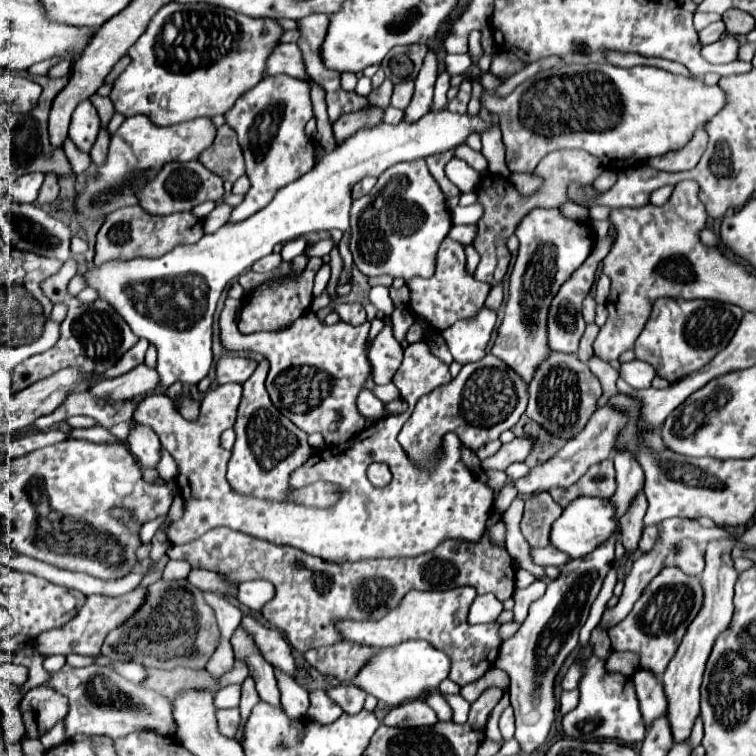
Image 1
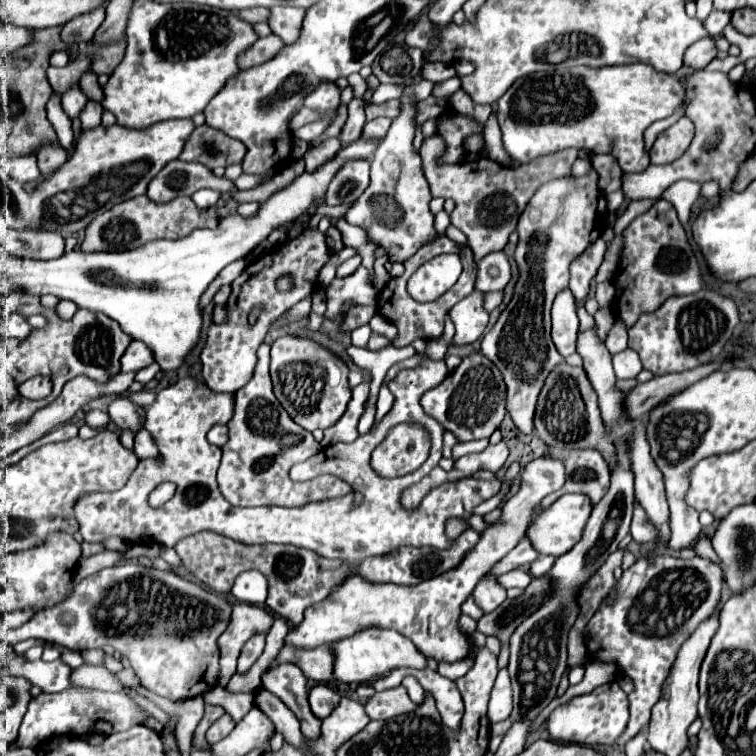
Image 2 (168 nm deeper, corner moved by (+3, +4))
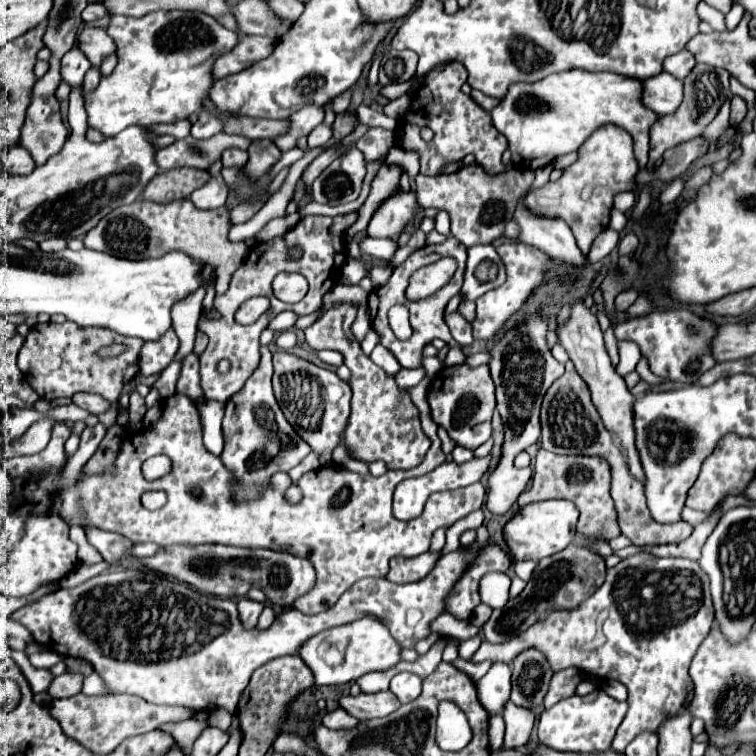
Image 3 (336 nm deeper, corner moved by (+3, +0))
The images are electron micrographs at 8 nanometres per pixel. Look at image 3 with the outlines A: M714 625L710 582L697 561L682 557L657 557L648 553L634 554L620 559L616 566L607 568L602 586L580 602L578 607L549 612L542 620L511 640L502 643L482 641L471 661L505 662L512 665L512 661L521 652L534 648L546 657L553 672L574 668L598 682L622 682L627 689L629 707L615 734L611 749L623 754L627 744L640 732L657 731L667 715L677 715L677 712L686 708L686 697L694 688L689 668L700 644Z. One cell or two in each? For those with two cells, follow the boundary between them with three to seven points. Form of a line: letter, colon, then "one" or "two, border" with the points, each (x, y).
A: one

